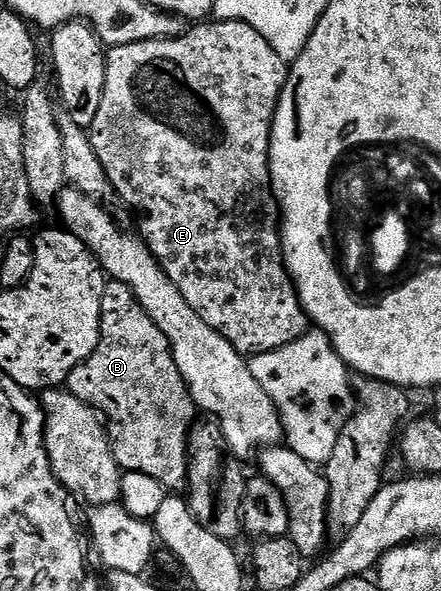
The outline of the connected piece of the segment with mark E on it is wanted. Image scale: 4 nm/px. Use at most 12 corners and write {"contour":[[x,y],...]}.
{"contour":[[243,21],[108,48],[87,134],[240,355],[311,327]]}

